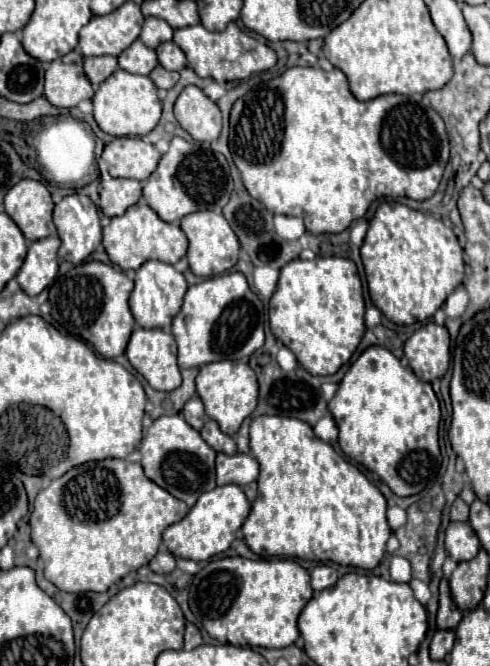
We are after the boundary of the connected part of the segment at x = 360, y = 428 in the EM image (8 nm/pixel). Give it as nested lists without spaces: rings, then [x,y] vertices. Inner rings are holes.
[[[368,347],[348,369],[338,385],[334,399],[328,403],[340,431],[340,449],[352,462],[380,475],[380,479],[400,497],[420,493],[438,473],[442,457],[438,445],[440,403],[430,383],[420,381],[410,367],[404,367],[386,347]]]

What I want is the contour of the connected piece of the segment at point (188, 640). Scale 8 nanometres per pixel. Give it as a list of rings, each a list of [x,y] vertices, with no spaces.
[[[186,623],[184,647],[186,647],[186,649],[194,649],[194,647],[198,647],[198,645],[202,645],[202,635],[200,635],[198,627],[196,627],[196,625],[192,625],[192,623]]]

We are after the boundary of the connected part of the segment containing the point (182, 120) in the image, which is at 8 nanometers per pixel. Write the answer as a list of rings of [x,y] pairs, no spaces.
[[[188,85],[174,105],[174,115],[182,129],[186,129],[194,141],[214,141],[220,137],[222,113],[214,101],[196,85]]]

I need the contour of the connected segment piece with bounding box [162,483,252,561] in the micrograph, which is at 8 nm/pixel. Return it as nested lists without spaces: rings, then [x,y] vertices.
[[[222,485],[216,487],[212,491],[206,491],[200,495],[200,499],[196,501],[196,505],[188,511],[188,515],[170,525],[164,533],[162,533],[162,541],[168,547],[168,551],[174,557],[184,557],[184,559],[192,559],[192,561],[206,561],[214,555],[224,553],[230,543],[234,541],[234,533],[242,527],[244,519],[250,513],[250,501],[246,499],[242,487],[238,485]]]

